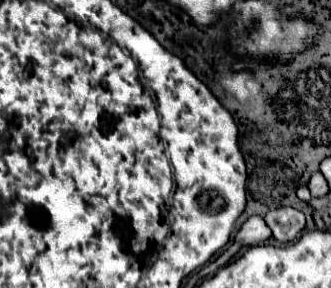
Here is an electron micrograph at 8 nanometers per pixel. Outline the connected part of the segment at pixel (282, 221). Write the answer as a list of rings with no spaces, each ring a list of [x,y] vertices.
[[[281,206],[275,208],[271,212],[265,214],[265,222],[273,232],[273,238],[281,244],[293,242],[297,238],[297,234],[305,228],[305,216],[303,212],[289,208],[289,206]]]

